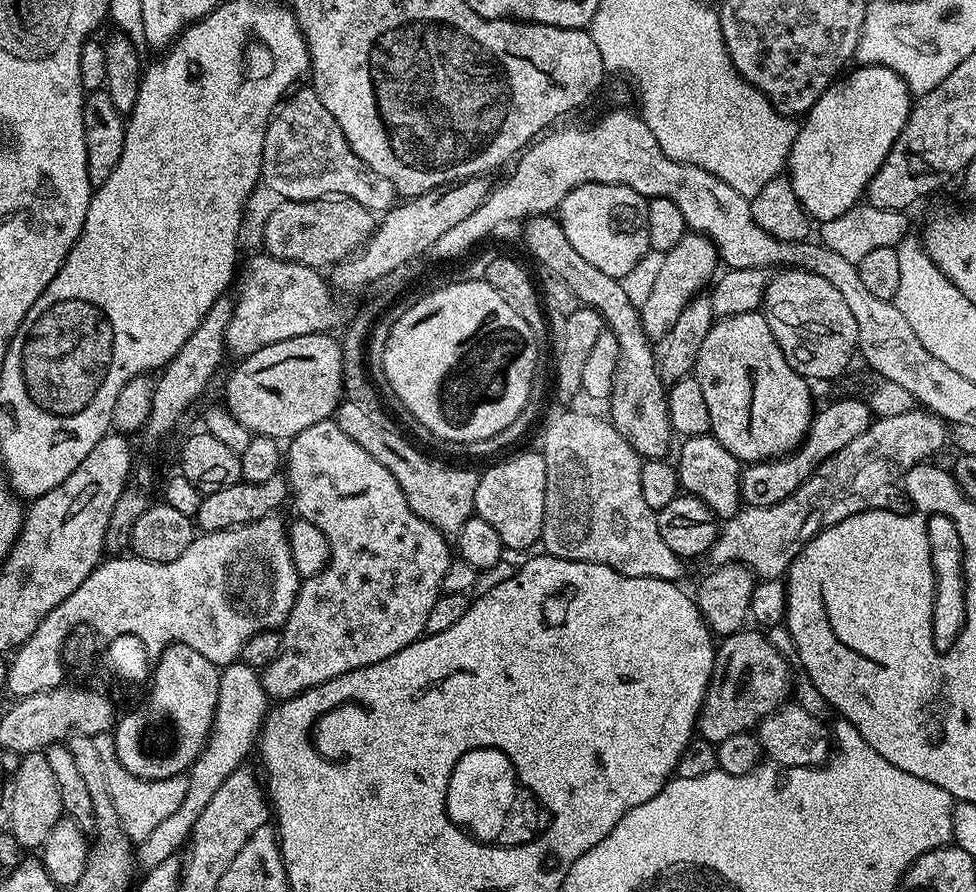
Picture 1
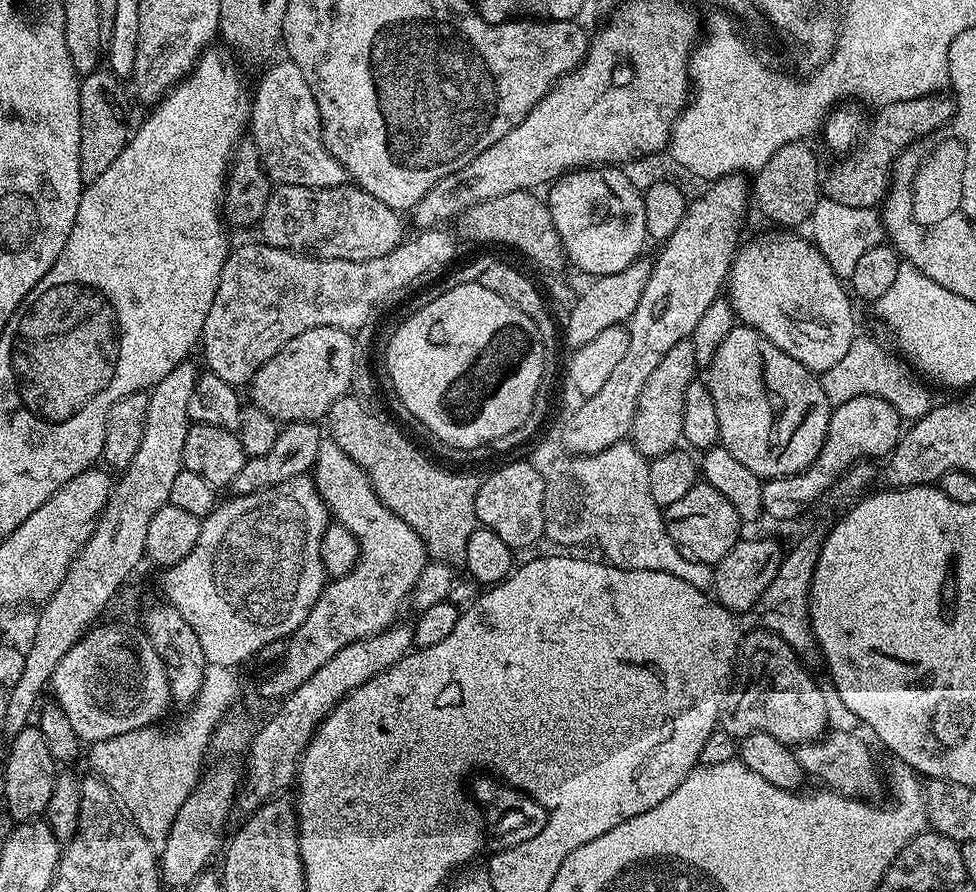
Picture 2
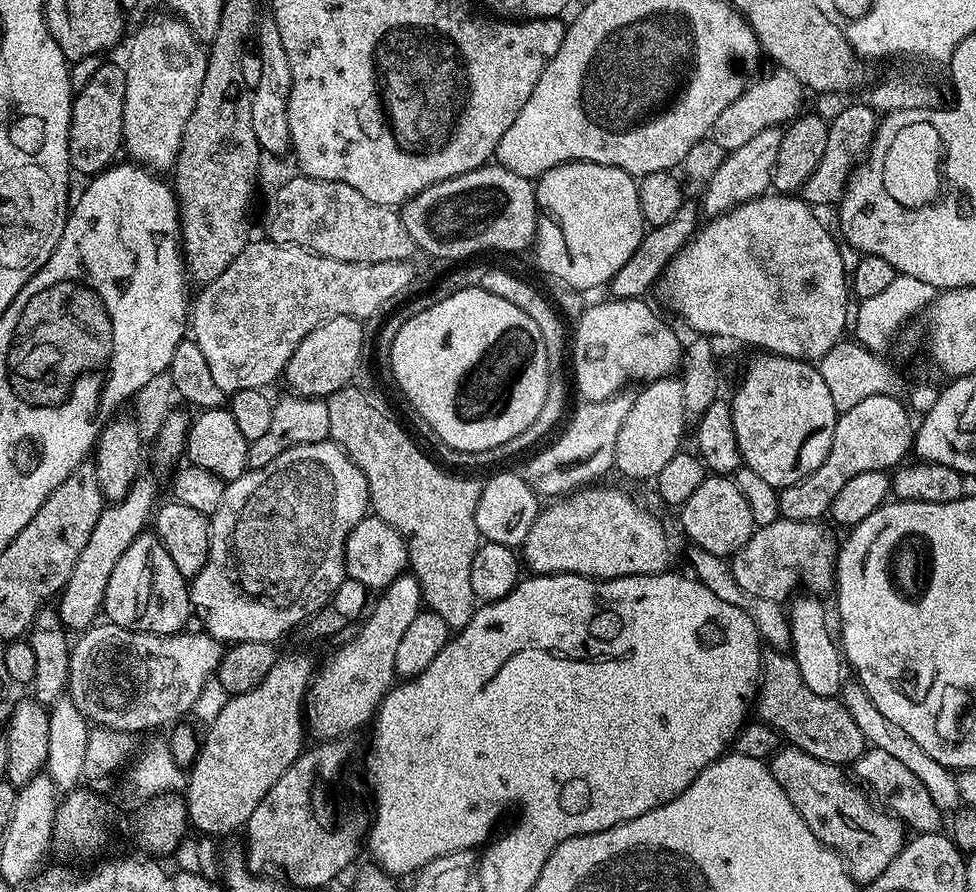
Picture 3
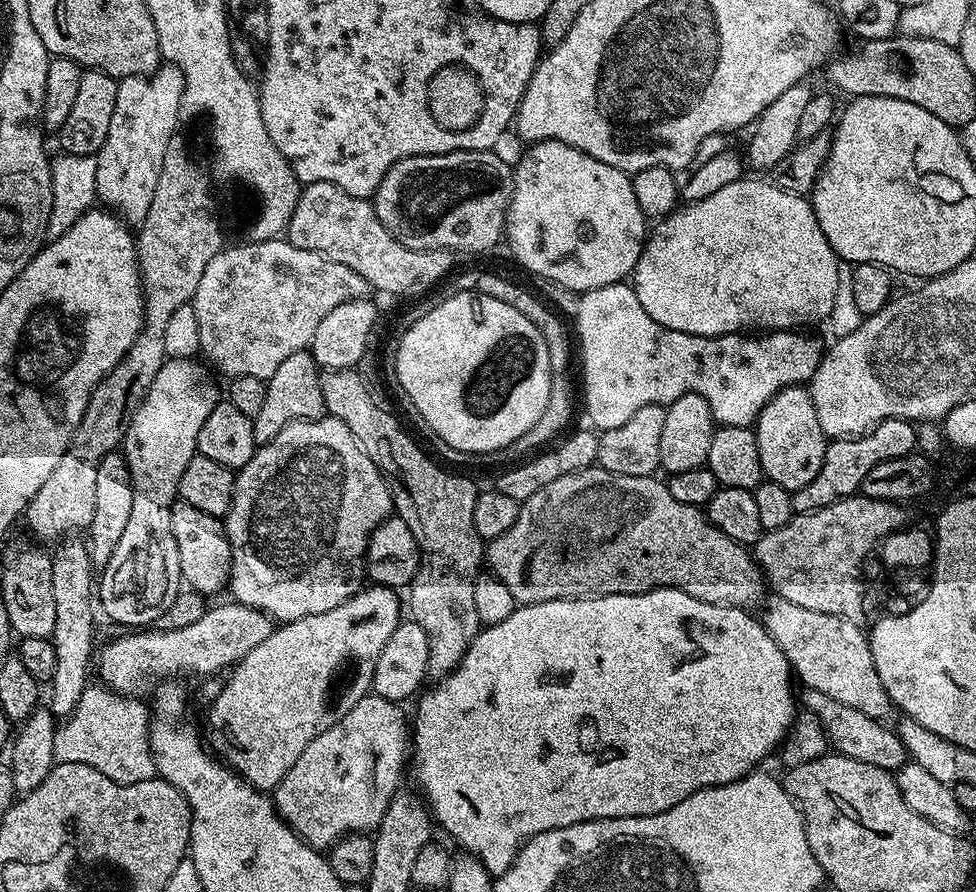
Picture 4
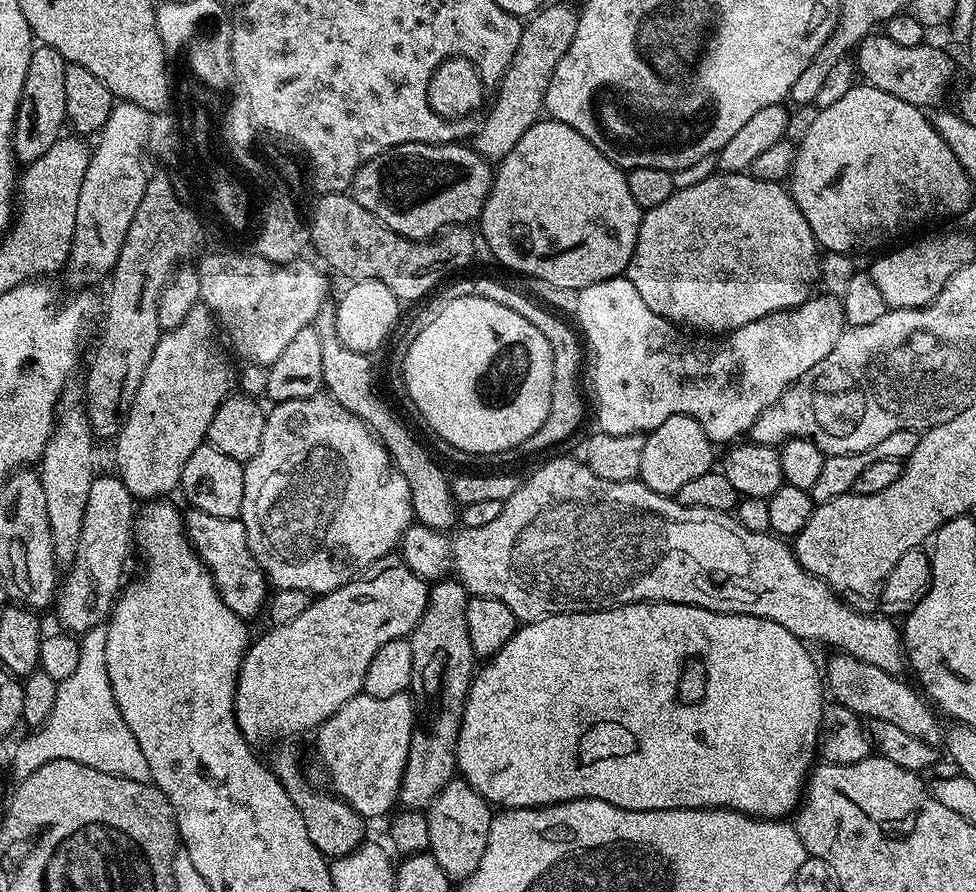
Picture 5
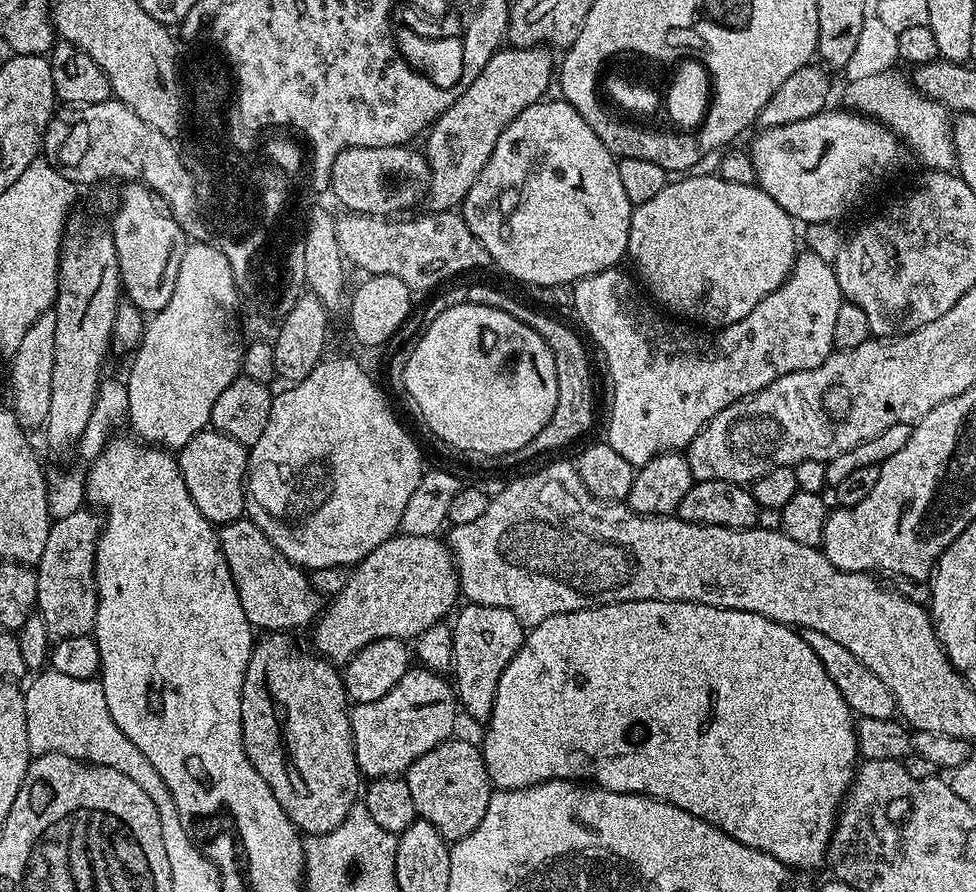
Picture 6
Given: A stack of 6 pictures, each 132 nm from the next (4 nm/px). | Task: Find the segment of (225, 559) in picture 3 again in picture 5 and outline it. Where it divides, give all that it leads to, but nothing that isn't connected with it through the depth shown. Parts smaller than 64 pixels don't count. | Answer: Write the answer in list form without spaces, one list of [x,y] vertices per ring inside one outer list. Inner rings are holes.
[[[317,394],[310,398],[298,398],[281,404],[273,403],[271,407],[267,409],[264,417],[262,446],[258,446],[258,454],[254,454],[254,458],[250,458],[244,465],[242,510],[238,518],[246,526],[246,542],[273,589],[306,590],[313,594],[333,592],[356,579],[361,572],[371,568],[399,545],[404,532],[414,522],[410,486],[406,486],[406,478],[402,478],[402,474],[396,468],[396,463],[380,444],[379,438],[374,436],[371,429],[350,410],[346,410],[346,406],[340,406],[338,402],[332,400],[331,396]]]

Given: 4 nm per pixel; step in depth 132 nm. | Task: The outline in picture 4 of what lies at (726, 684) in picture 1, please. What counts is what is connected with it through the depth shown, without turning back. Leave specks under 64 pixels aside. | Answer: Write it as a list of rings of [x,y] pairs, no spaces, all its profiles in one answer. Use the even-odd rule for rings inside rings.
[[[807,689],[803,693],[803,707],[812,712],[822,722],[828,735],[829,745],[839,755],[854,758],[858,762],[870,762],[870,766],[878,766],[890,773],[899,772],[903,764],[909,763],[906,746],[902,746],[899,735],[887,728],[888,724],[862,714],[862,710],[854,710],[851,706],[842,706],[842,702],[834,702],[827,694],[818,694],[818,690]]]

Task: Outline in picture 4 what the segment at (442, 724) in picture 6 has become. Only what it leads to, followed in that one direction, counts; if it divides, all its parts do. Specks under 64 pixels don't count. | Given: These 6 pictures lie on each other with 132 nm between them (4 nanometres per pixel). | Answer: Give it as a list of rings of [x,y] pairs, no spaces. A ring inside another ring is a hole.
[[[375,694],[363,696],[354,706],[354,710],[350,710],[350,714],[342,714],[342,718],[338,718],[338,722],[334,722],[334,726],[330,726],[330,730],[322,730],[322,734],[318,734],[318,738],[314,738],[314,742],[310,742],[310,746],[306,746],[306,750],[302,750],[298,762],[294,762],[294,766],[290,766],[290,770],[286,770],[286,778],[282,778],[282,782],[274,790],[274,803],[277,812],[280,813],[282,819],[287,822],[294,831],[307,842],[311,848],[317,850],[331,849],[343,836],[353,834],[371,833],[382,822],[382,814],[386,814],[388,804],[392,800],[392,796],[401,787],[400,771],[406,768],[406,716],[400,713],[401,705],[395,700],[387,700]]]

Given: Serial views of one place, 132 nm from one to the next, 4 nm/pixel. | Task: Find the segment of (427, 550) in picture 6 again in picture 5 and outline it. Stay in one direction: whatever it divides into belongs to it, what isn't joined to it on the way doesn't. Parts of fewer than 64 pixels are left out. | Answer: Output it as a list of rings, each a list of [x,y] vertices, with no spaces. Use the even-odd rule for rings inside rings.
[[[389,554],[346,586],[317,595],[312,604],[294,618],[294,622],[269,627],[269,632],[262,633],[257,640],[255,637],[240,663],[234,698],[238,730],[242,730],[246,742],[259,746],[267,740],[280,740],[283,736],[296,736],[299,732],[311,733],[325,724],[339,708],[346,706],[350,698],[361,695],[366,670],[374,654],[378,654],[386,642],[411,637],[426,610],[429,587],[429,581],[414,574],[399,555]]]

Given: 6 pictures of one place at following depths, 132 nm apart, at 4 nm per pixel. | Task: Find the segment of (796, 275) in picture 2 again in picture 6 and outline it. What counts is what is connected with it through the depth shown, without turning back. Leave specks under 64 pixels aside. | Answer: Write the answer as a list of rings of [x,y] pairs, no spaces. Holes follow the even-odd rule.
[[[718,174],[710,176],[685,175],[683,178],[676,178],[669,182],[655,198],[650,198],[650,202],[642,202],[633,207],[632,217],[630,218],[630,238],[628,239],[627,259],[629,261],[632,260],[633,266],[636,267],[637,273],[635,272],[635,275],[638,277],[638,280],[638,275],[640,275],[641,281],[639,280],[639,283],[643,285],[646,292],[646,287],[648,287],[649,293],[647,292],[647,295],[661,309],[669,308],[673,312],[669,312],[673,317],[683,318],[685,321],[695,322],[700,326],[712,326],[708,324],[723,326],[746,318],[746,314],[750,314],[750,310],[754,310],[754,306],[758,306],[758,302],[762,302],[762,298],[766,298],[766,294],[770,294],[774,290],[778,290],[778,286],[782,286],[782,282],[790,274],[790,270],[794,266],[798,255],[796,236],[798,240],[797,221],[793,220],[790,214],[786,214],[786,210],[782,210],[782,206],[778,206],[778,202],[774,202],[774,198],[770,198],[770,194],[763,192],[756,184],[726,182]]]

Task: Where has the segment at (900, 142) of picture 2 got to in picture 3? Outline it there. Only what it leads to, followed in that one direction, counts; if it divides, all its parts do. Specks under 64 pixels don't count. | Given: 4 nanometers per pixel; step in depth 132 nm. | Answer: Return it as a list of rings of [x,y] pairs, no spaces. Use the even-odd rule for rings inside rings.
[[[845,103],[844,109],[831,117],[826,138],[826,150],[822,153],[822,160],[818,162],[818,166],[814,166],[814,174],[810,174],[810,178],[806,178],[806,182],[799,190],[799,195],[807,204],[813,206],[835,205],[844,197],[844,188],[848,185],[852,169],[868,155],[868,148],[872,145],[872,139],[876,133],[878,112],[871,103],[868,104]]]

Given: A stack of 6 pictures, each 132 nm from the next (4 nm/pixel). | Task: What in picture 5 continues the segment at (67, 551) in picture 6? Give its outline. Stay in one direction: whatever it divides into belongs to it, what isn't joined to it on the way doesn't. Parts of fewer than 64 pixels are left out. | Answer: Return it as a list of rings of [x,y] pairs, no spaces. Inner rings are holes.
[[[111,474],[112,476],[100,476],[97,475],[92,481],[90,486],[90,494],[86,498],[86,512],[82,514],[82,532],[80,534],[80,545],[76,551],[76,557],[72,564],[67,565],[65,574],[63,573],[62,579],[58,584],[58,591],[54,599],[54,609],[56,608],[56,616],[60,619],[59,627],[61,629],[67,630],[72,634],[83,634],[88,632],[92,627],[98,627],[103,625],[107,621],[111,611],[112,605],[117,596],[120,595],[122,591],[122,581],[125,579],[124,576],[124,563],[128,560],[128,544],[130,548],[130,541],[134,536],[134,508],[132,512],[132,504],[134,504],[134,498],[130,494],[130,490],[126,490],[126,486],[120,481],[119,475]]]

